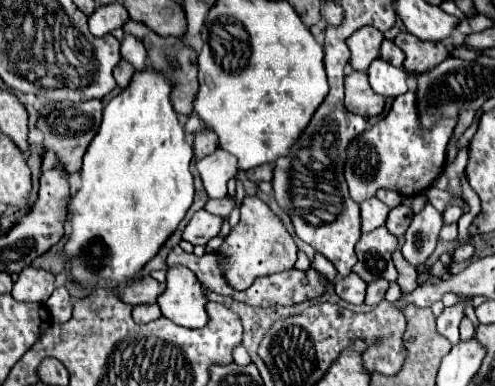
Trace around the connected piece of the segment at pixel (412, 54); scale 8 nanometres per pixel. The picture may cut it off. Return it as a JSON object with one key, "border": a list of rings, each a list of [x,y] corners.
{"border":[[[399,33],[395,45],[405,53],[405,69],[413,73],[433,69],[449,55],[441,41],[421,41],[411,33]]]}

